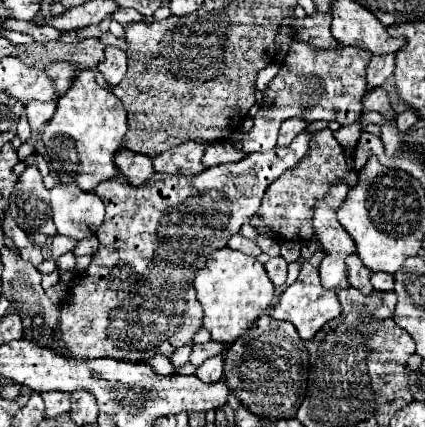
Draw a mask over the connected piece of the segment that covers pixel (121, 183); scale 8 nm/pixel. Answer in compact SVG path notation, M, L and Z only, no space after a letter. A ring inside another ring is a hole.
M302 132L300 136L296 136L292 140L292 144L280 148L276 146L274 150L268 150L268 152L262 152L262 154L248 154L246 158L242 158L240 162L234 162L234 164L222 164L222 166L214 166L214 168L208 168L192 178L178 178L178 176L168 176L168 174L158 174L158 176L152 176L150 182L146 182L144 186L130 186L126 180L122 178L110 178L110 182L102 182L102 186L96 186L92 192L104 202L106 206L106 218L102 222L102 226L96 230L96 238L100 240L100 248L96 250L96 254L92 256L92 262L88 266L88 270L78 278L78 284L72 286L66 294L66 298L62 300L60 304L60 340L66 344L66 348L72 352L72 358L76 360L92 360L92 358L118 358L118 360L124 360L124 362L142 362L142 358L148 358L148 356L156 356L156 354L164 354L164 356L172 356L172 352L184 344L188 344L194 336L194 332L198 328L202 328L202 308L200 308L200 302L196 300L196 294L194 294L194 274L202 268L202 262L206 262L206 254L212 254L214 250L222 248L228 244L230 236L234 236L240 226L244 222L248 222L260 208L260 202L262 202L262 196L266 192L266 188L280 176L284 174L288 168L296 166L298 160L306 154L308 150L308 144L310 144L310 134L308 132ZM142 202L168 202L170 208L150 208L150 206L142 206Z

